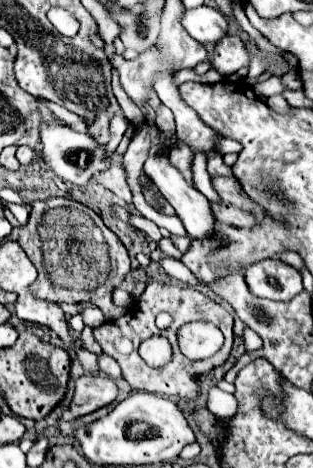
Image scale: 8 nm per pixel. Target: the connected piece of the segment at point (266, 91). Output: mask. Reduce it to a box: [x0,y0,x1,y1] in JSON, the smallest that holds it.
[253,75,286,97]

